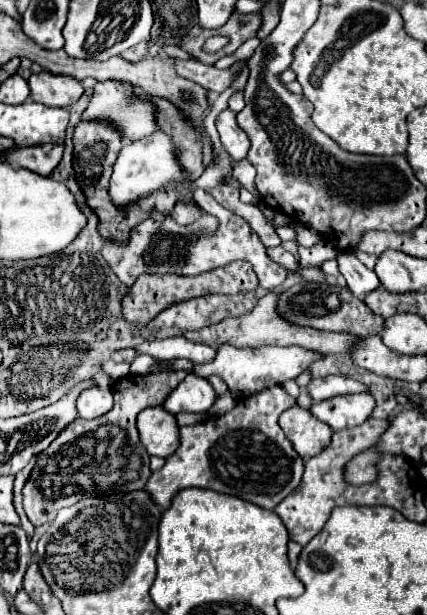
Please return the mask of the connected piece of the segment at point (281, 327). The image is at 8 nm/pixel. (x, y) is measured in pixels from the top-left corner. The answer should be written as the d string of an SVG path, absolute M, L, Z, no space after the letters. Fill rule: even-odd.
M268 293L264 295L258 305L246 313L244 317L234 317L234 321L222 321L222 325L214 325L214 329L200 329L198 333L186 333L186 337L190 341L198 341L198 343L206 343L211 347L220 345L220 341L230 341L232 345L238 347L262 347L262 345L300 345L304 349L310 351L320 351L320 353L340 353L346 355L346 349L350 349L350 341L358 341L358 337L354 335L346 335L346 333L330 333L330 331L318 331L318 329L310 329L310 327L302 327L302 325L294 325L288 323L286 319L280 317L280 313L276 311L276 301L278 295L276 293Z

